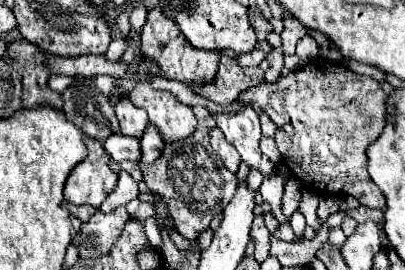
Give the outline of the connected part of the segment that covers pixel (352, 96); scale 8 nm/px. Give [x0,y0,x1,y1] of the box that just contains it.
[239,57,389,209]

